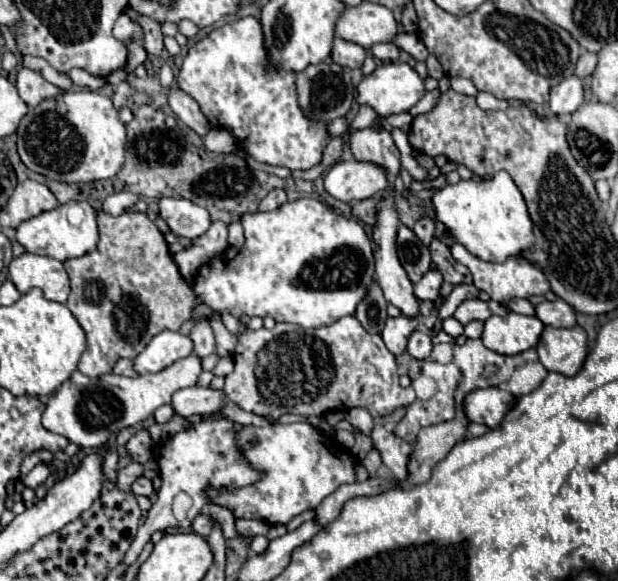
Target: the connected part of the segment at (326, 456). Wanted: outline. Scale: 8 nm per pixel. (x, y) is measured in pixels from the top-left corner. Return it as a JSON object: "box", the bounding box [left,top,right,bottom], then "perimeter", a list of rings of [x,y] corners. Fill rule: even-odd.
{"box":[205,422,355,524],"perimeter":[[[305,422],[275,424],[269,428],[243,426],[235,436],[235,444],[249,464],[263,474],[261,480],[243,488],[205,488],[209,502],[229,508],[235,518],[257,518],[267,524],[287,524],[293,516],[317,508],[321,500],[341,484],[355,482],[355,456],[333,436],[327,438]],[[251,438],[259,438],[259,444],[247,448]]]}

